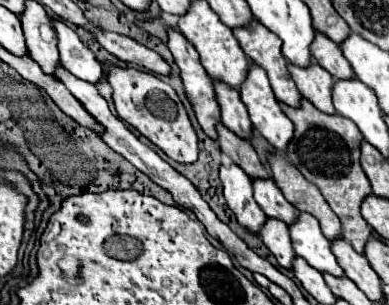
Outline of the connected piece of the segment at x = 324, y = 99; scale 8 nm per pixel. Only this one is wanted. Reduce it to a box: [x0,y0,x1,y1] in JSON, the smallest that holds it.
[287,62,335,114]

